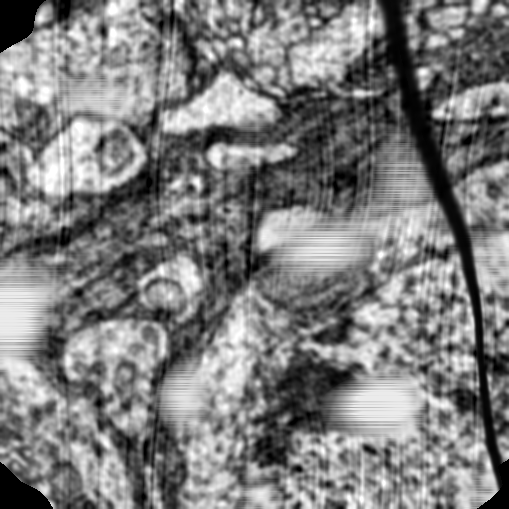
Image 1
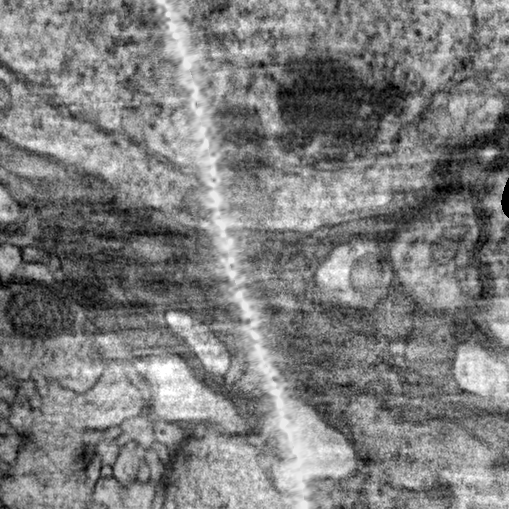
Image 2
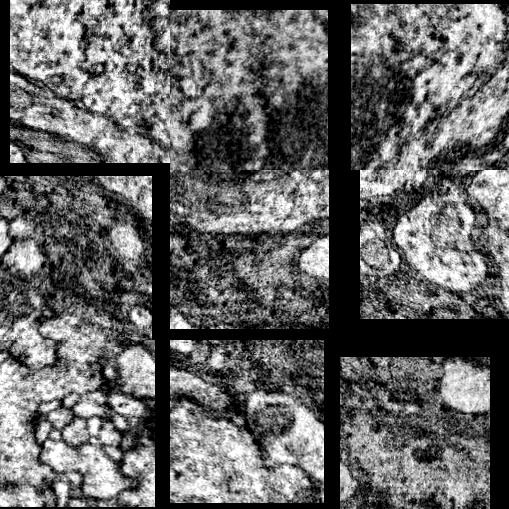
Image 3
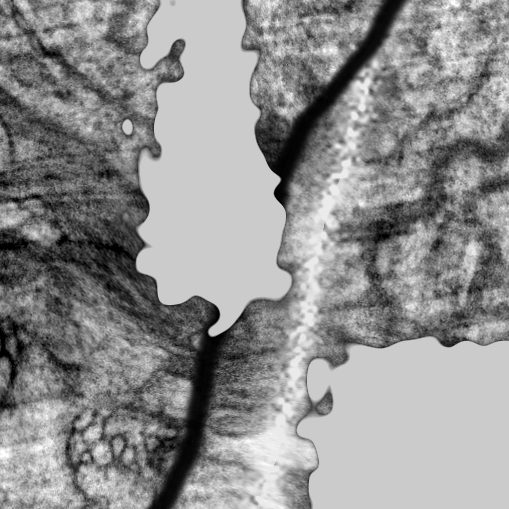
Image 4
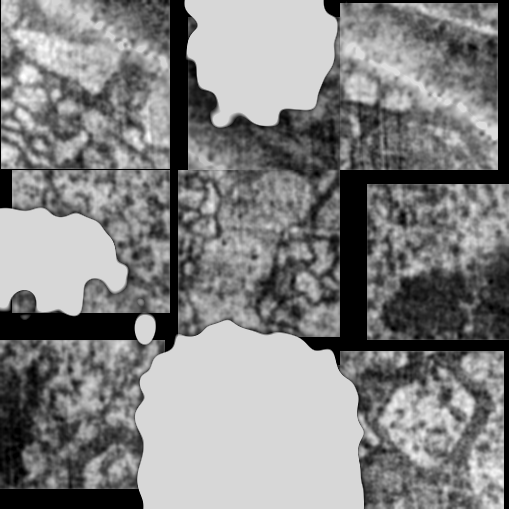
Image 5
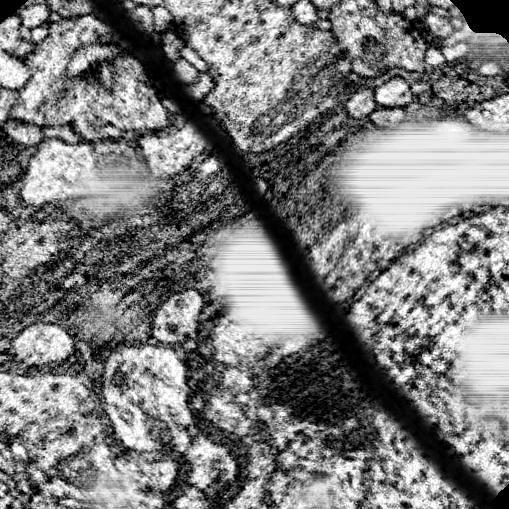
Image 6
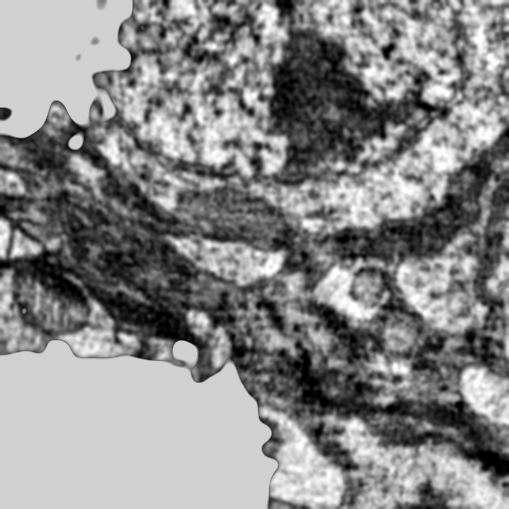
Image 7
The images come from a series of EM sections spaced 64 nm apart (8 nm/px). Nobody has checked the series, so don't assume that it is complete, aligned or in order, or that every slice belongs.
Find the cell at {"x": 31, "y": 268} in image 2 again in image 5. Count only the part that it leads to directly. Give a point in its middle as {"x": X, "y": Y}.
{"x": 399, "y": 102}

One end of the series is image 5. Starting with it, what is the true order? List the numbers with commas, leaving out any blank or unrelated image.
5, 6, 4, 3, 2, 1, 7

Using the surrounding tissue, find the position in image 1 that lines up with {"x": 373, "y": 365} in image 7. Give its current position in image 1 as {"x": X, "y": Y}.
{"x": 93, "y": 264}

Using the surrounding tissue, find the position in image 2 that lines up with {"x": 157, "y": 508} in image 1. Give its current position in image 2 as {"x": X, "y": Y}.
{"x": 495, "y": 151}

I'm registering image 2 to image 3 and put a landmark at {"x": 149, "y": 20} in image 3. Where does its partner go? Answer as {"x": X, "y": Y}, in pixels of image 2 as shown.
{"x": 151, "y": 24}

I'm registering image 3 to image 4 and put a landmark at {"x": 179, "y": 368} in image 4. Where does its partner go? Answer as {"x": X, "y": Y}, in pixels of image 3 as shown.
{"x": 131, "y": 340}

